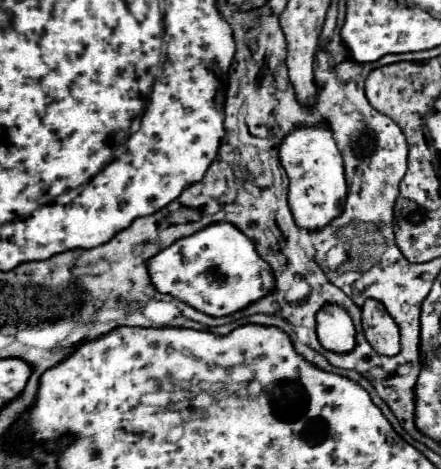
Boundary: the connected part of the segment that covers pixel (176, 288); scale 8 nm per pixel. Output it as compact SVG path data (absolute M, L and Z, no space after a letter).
M228 223L210 225L200 233L194 233L190 237L172 243L168 249L162 249L156 257L152 257L152 261L148 261L148 271L152 283L160 293L168 293L210 317L226 317L248 307L250 303L260 301L262 297L274 291L274 283L276 283L270 265L256 253L254 243L244 233L240 233L240 229Z

